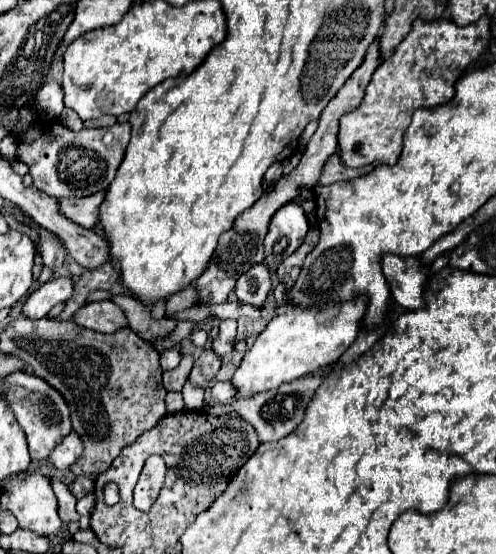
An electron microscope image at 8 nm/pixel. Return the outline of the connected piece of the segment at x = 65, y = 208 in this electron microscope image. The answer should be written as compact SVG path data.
M96 192L86 198L62 198L58 200L58 210L74 224L82 228L94 228L98 206L102 204L102 200L104 200L104 192Z

